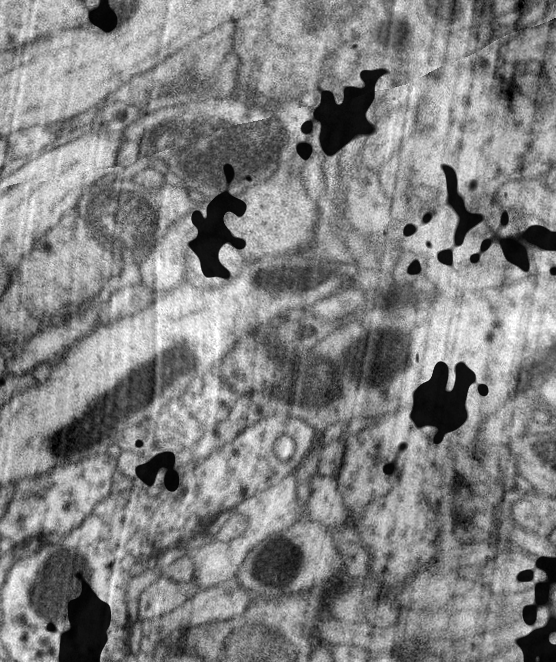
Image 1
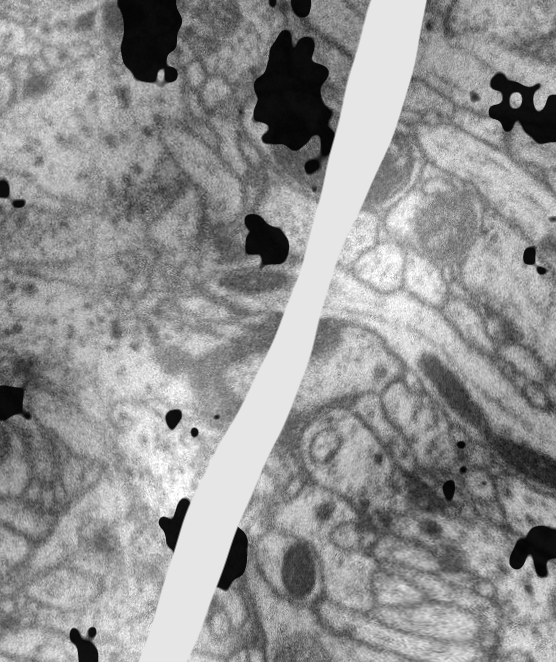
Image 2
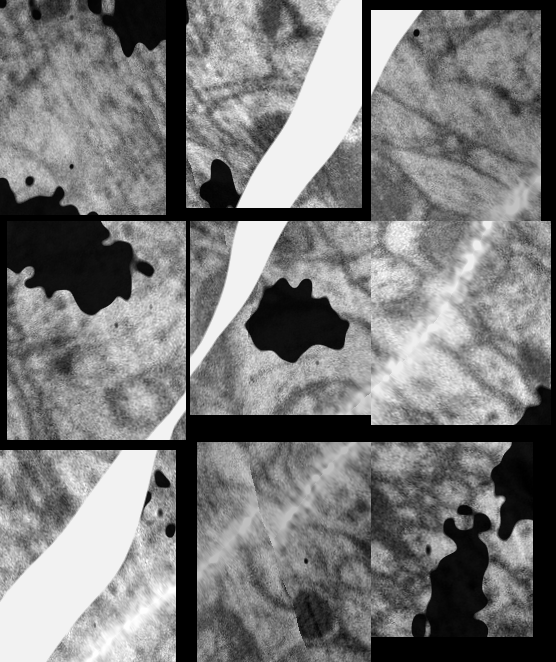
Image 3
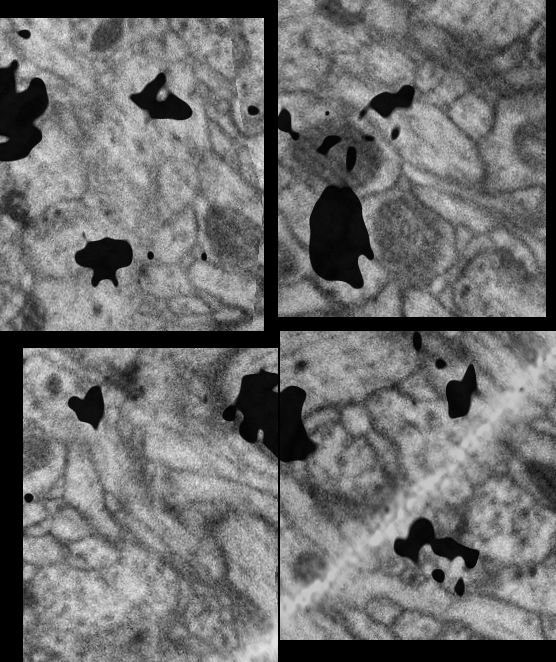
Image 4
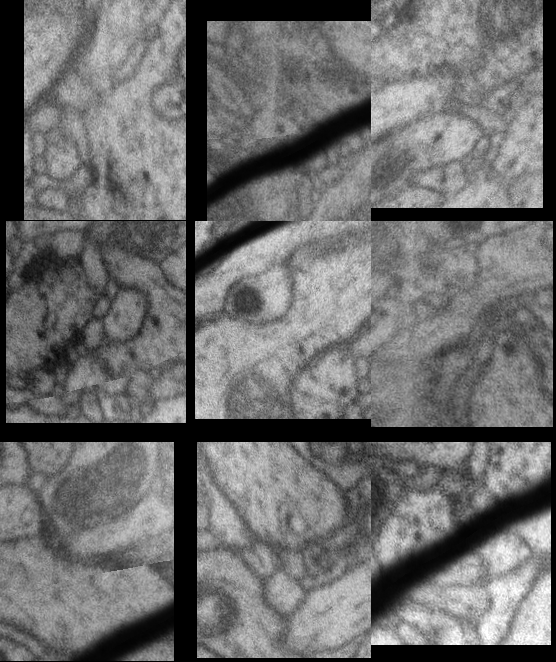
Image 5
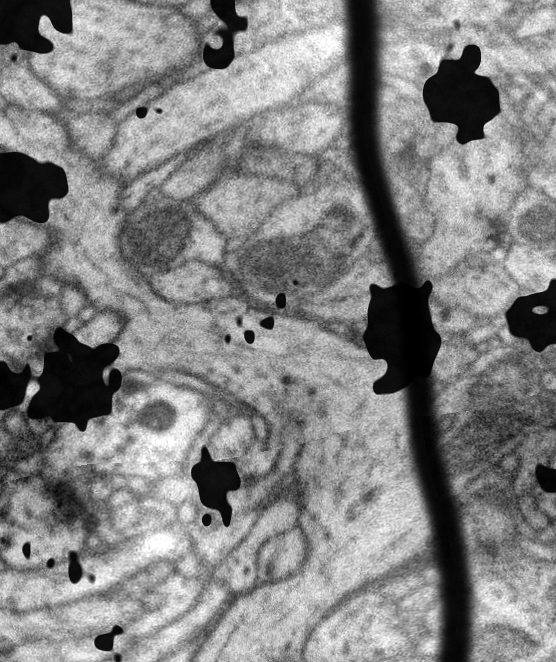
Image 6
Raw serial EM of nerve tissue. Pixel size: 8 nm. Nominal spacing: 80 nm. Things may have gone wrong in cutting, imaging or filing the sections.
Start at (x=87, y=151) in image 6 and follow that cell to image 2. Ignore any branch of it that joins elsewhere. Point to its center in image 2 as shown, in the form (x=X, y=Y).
(x=495, y=132)

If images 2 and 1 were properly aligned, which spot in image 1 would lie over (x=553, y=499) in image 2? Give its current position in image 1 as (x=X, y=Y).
(x=57, y=473)

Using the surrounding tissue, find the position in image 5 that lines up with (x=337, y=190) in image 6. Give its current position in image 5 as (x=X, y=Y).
(x=474, y=194)

